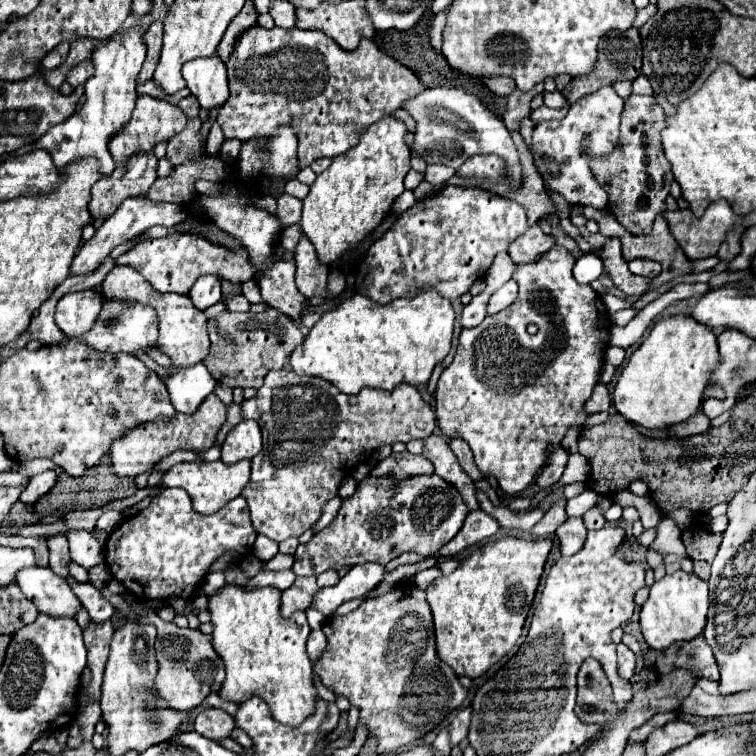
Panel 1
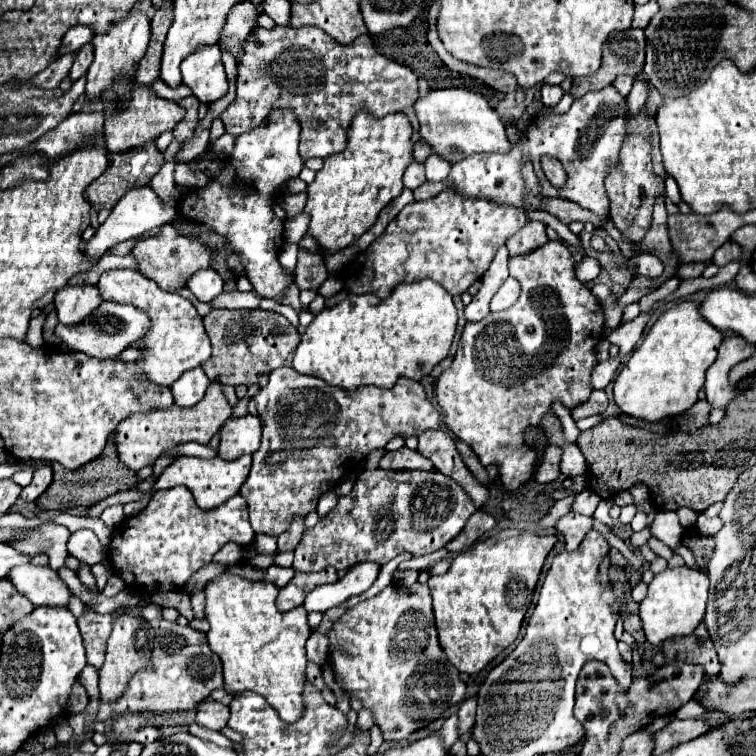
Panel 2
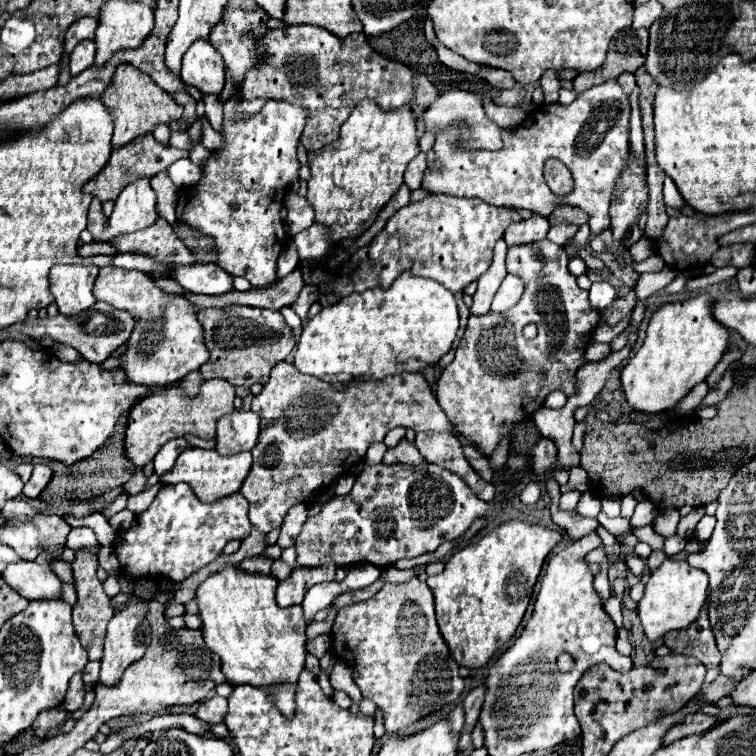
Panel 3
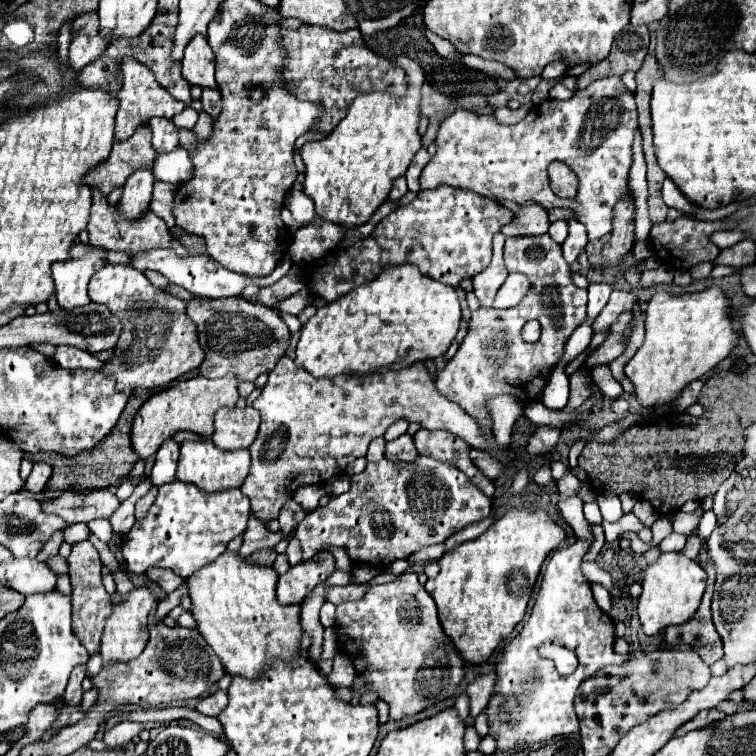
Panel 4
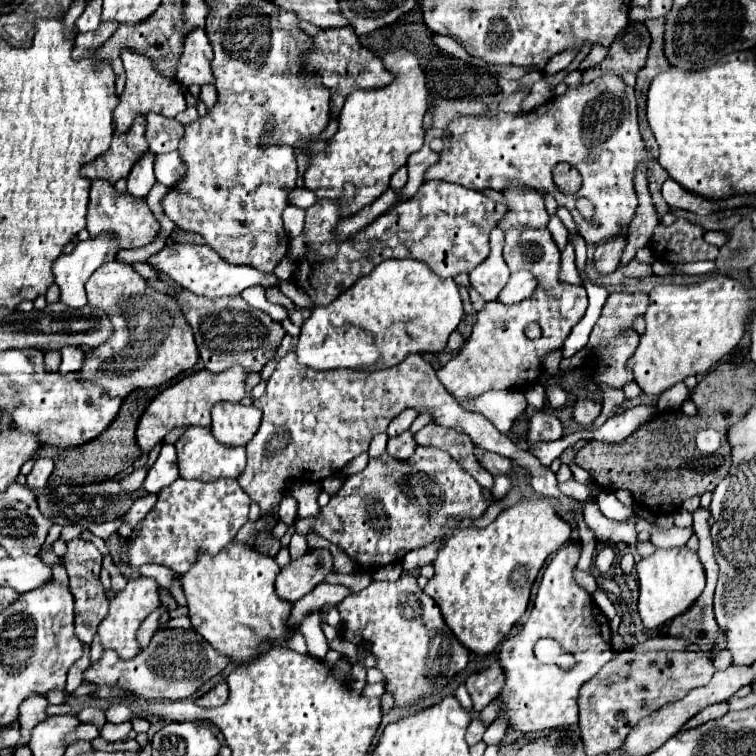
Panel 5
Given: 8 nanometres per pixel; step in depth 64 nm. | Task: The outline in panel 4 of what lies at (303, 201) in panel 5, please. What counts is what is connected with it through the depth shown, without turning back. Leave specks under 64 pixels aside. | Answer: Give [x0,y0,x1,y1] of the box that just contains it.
[286,190,314,226]

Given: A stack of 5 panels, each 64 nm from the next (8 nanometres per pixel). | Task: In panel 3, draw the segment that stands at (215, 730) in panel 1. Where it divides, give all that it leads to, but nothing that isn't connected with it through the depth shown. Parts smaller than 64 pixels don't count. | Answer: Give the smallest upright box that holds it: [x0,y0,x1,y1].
[196,694,228,724]

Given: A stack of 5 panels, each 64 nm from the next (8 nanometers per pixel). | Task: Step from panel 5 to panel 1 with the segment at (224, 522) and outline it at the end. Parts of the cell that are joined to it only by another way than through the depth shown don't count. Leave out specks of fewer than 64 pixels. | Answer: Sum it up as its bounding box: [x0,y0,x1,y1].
[106,488,256,600]

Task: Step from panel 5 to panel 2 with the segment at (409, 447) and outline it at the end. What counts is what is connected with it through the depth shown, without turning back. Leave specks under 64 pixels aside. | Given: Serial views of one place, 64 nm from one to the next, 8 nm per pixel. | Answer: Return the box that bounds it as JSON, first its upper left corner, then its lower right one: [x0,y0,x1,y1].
[380,446,432,470]

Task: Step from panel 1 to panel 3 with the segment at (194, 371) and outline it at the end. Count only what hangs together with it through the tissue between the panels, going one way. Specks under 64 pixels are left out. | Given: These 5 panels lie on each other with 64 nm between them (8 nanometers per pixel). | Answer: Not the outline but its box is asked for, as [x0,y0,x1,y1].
[180,372,204,394]

